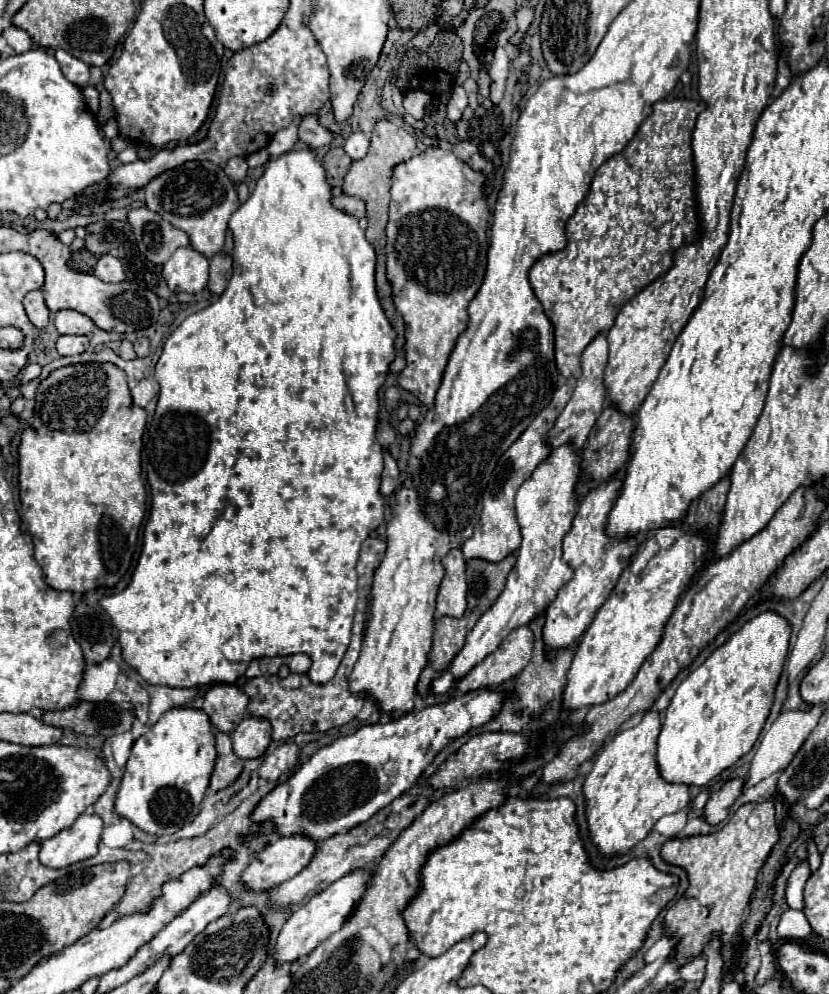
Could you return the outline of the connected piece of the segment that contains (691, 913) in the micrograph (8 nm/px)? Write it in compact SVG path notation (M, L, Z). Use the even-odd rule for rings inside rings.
M765 800L743 804L729 818L729 822L713 834L671 838L663 844L663 860L683 866L689 874L689 888L685 896L665 916L667 934L677 936L679 940L677 958L681 964L691 960L693 956L701 956L699 950L703 950L703 942L707 942L707 934L711 934L711 930L723 930L723 942L727 942L727 950L723 950L723 956L727 958L727 964L733 962L735 936L741 930L743 914L757 884L759 868L767 860L777 840L779 831L775 824L775 806L771 800ZM751 814L759 816L761 824L757 828L749 828L747 824L747 818Z

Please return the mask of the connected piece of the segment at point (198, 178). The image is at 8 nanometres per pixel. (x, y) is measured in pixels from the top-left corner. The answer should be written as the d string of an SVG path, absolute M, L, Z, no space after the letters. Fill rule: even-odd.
M185 162L165 170L145 186L145 204L149 210L163 216L173 226L185 230L191 238L191 248L211 258L223 250L225 230L231 214L239 208L235 184L213 162Z

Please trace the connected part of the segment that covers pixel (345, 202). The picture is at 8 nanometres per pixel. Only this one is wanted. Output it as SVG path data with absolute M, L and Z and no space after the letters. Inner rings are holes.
M337 196L337 198L331 198L331 204L337 208L337 210L343 210L345 214L351 214L355 218L363 218L365 216L365 204L359 200L359 198L353 198L353 196Z

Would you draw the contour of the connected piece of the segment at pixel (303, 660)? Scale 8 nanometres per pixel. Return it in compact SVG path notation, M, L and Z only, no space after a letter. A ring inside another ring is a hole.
M293 654L285 658L285 664L291 668L291 672L307 672L311 668L311 658L307 654Z

